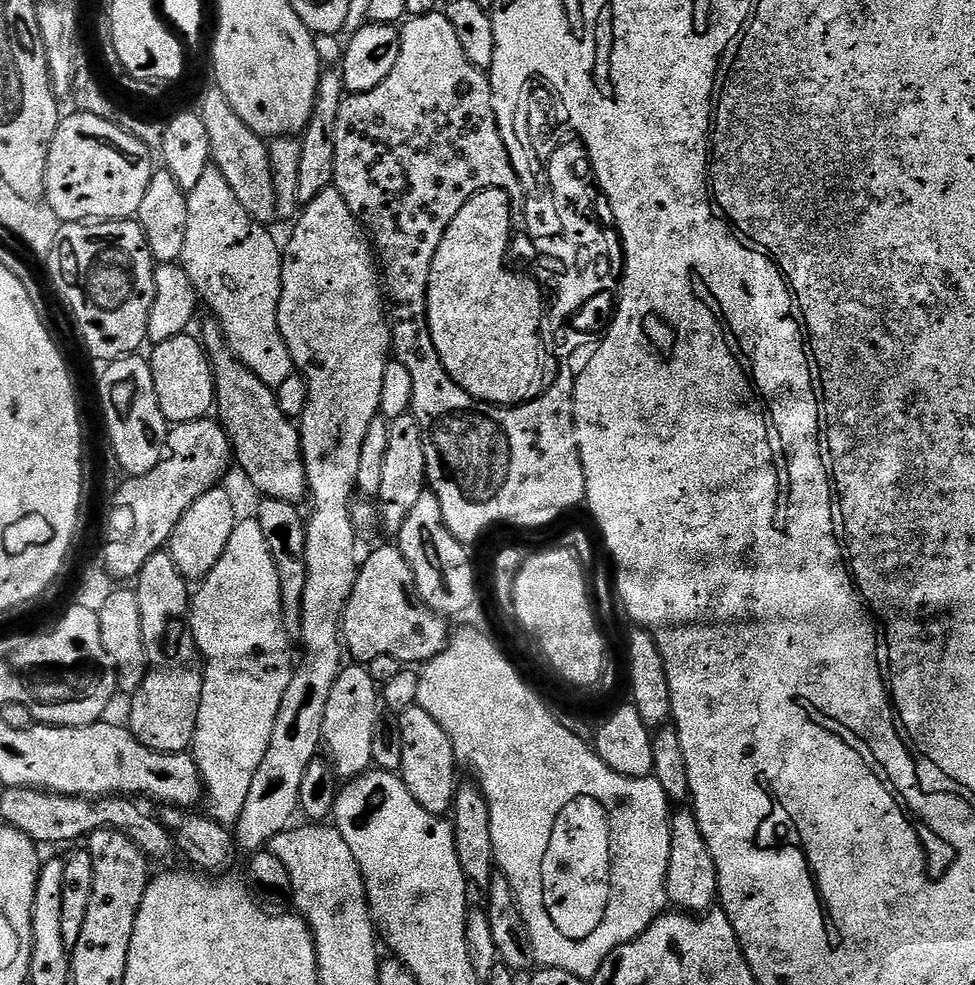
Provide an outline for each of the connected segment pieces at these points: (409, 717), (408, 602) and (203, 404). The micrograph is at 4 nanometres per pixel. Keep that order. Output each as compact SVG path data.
M418 706L399 713L398 727L402 738L402 766L398 775L404 781L406 790L414 794L414 802L418 802L422 810L432 816L443 817L451 809L458 787L458 761L454 746L446 730L442 730L442 726L438 726L438 722L434 722L434 718L430 718L430 714Z
M399 547L376 548L368 556L368 561L359 565L354 582L354 590L350 594L348 603L344 606L342 617L342 640L346 645L346 652L353 656L353 661L361 665L368 665L370 661L379 656L389 656L399 660L404 666L423 666L435 658L444 647L448 645L450 631L449 621L445 617L436 615L423 603L414 601L412 584L412 571L404 560Z
M185 334L170 338L170 342L162 342L151 349L150 363L154 374L154 390L158 394L158 406L165 420L172 426L203 420L214 408L214 368L205 345L197 337L196 340L192 334Z

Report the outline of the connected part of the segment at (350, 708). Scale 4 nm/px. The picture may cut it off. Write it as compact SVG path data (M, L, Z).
M352 666L345 667L341 671L340 677L334 682L330 690L330 698L326 702L326 718L324 719L324 738L322 741L323 751L326 759L332 765L332 771L341 781L347 782L355 780L358 776L363 776L365 772L373 767L370 749L374 739L374 726L378 723L376 716L376 704L378 708L378 686L370 678L367 667Z

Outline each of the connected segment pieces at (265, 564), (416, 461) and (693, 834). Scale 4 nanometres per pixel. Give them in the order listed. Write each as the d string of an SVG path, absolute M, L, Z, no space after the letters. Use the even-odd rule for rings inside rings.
M256 519L237 522L222 558L218 558L214 570L199 581L197 588L200 589L197 592L195 589L190 600L190 627L196 648L204 659L204 681L190 753L204 781L207 815L219 824L232 826L242 814L246 794L250 794L250 782L254 782L254 774L258 774L258 766L266 758L266 746L270 746L270 734L274 734L274 718L278 718L282 694L286 694L294 671L294 656L292 660L288 653L290 633L284 629L278 570Z
M400 416L389 423L390 443L386 446L386 463L382 465L382 490L378 500L378 524L392 534L399 534L406 514L414 510L418 498L426 491L426 458L422 450L422 434L415 416Z
M684 806L673 811L670 819L672 821L670 866L666 874L666 894L669 905L684 914L707 913L718 900L716 891L718 874L714 866L714 858L710 858L706 838L702 838L702 830L696 821L696 813L692 811L691 807Z

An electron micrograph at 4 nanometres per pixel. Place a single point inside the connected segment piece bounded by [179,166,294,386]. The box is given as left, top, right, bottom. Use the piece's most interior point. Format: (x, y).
(232, 261)

